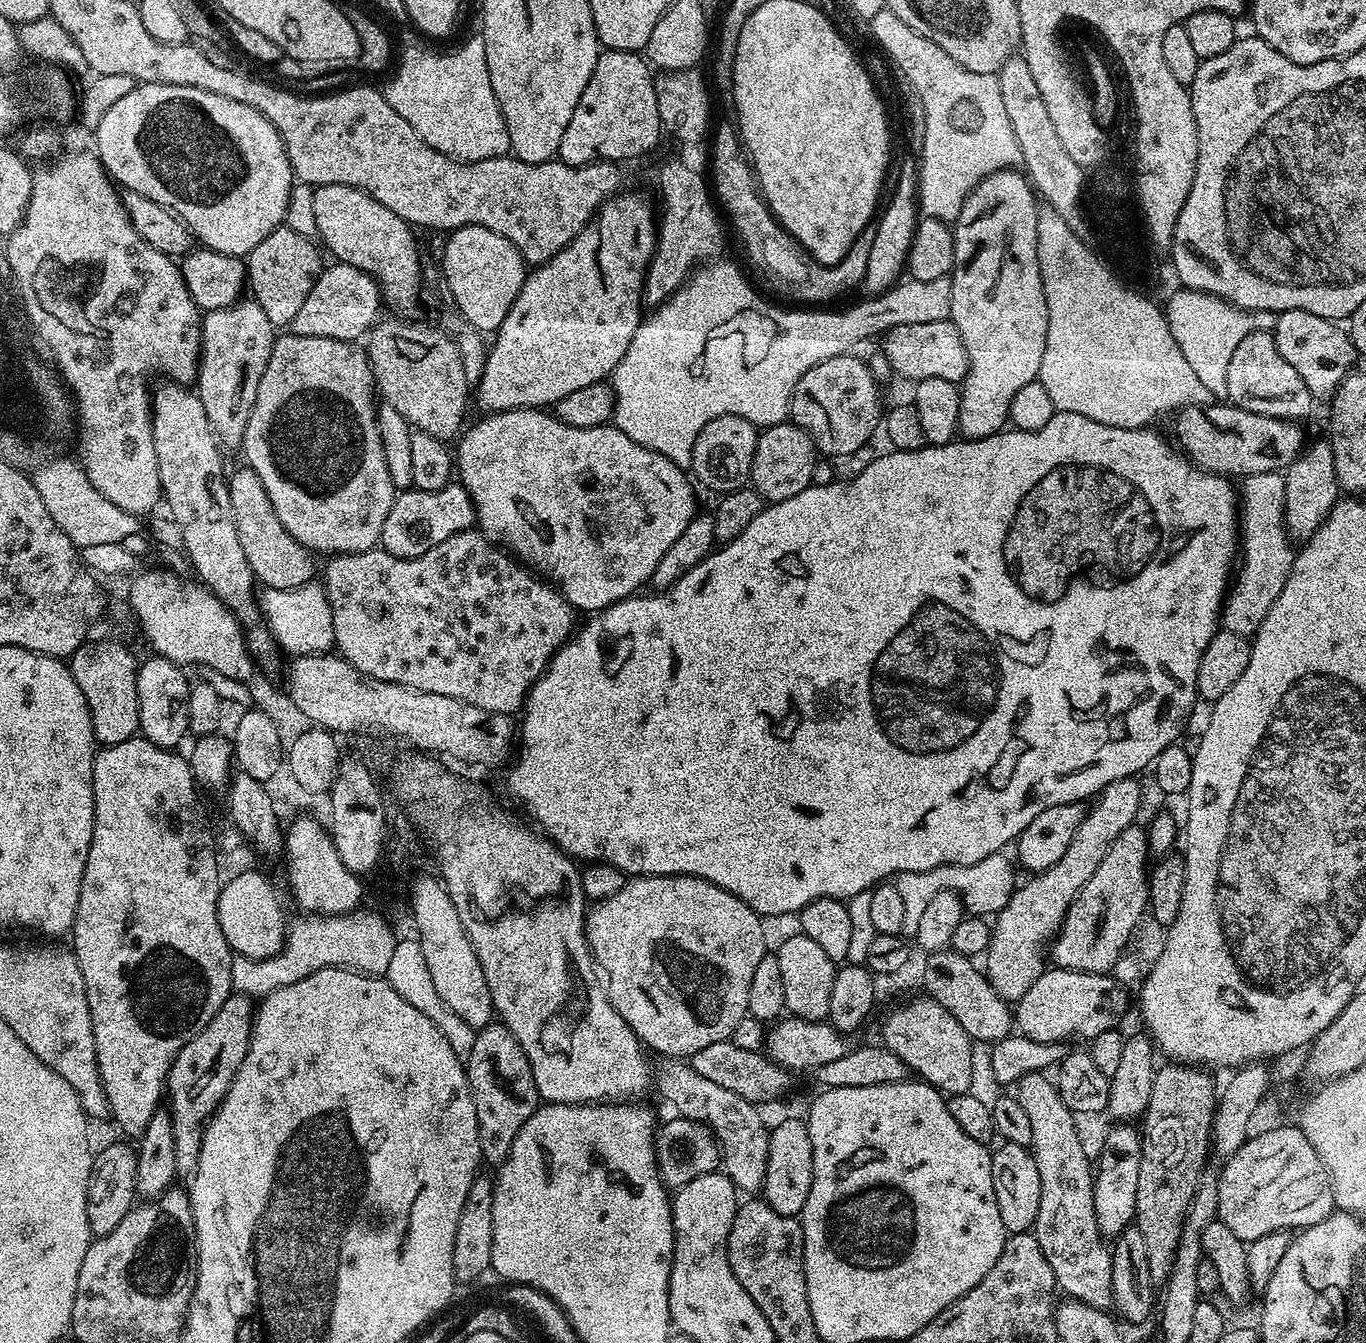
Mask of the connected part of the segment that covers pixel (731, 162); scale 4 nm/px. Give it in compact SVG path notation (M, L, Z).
M731 121L724 122L717 130L715 127L711 140L711 170L708 170L708 174L713 195L731 229L733 226L751 270L764 282L766 289L788 299L785 300L788 302L822 306L839 301L836 300L839 296L844 296L854 288L859 289L863 285L871 244L877 234L877 226L874 222L863 228L854 246L838 265L836 274L822 272L786 234L782 234L782 230L768 218L764 206L756 200L750 174L744 162L740 160L740 155L744 150L740 147L737 127Z

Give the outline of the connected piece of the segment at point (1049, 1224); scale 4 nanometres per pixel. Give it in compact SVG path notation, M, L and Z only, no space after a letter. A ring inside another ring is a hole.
M1031 1072L1021 1078L1014 1088L1014 1095L1020 1101L1022 1110L1026 1110L1026 1115L1030 1117L1030 1151L1036 1158L1038 1174L1042 1178L1042 1206L1038 1206L1034 1235L1038 1238L1038 1246L1042 1246L1042 1254L1046 1254L1046 1262L1050 1262L1050 1270L1054 1270L1057 1289L1061 1293L1064 1291L1065 1297L1108 1310L1113 1307L1112 1254L1094 1214L1094 1168L1090 1160L1088 1164L1088 1152L1080 1141L1080 1132L1076 1129L1077 1117L1066 1106L1066 1102L1062 1102L1055 1083L1046 1077L1044 1072Z

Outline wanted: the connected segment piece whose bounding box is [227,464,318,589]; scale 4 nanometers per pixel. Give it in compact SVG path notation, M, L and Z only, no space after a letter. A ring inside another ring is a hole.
M244 464L233 475L231 473L227 481L238 542L253 577L259 583L261 581L263 587L272 589L296 589L311 583L315 579L315 572L316 575L318 572L318 566L316 568L314 564L315 557L285 530L282 522L279 522L277 512L257 472Z

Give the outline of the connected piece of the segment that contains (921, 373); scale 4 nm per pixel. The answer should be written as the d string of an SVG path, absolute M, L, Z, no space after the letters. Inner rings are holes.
M951 319L942 322L918 322L915 326L898 326L889 328L883 333L882 351L889 360L893 373L896 376L905 376L909 382L925 380L926 378L946 378L946 382L954 382L959 385L966 378L968 373L968 355L966 346L962 342L962 334L958 334L958 326L954 326Z

